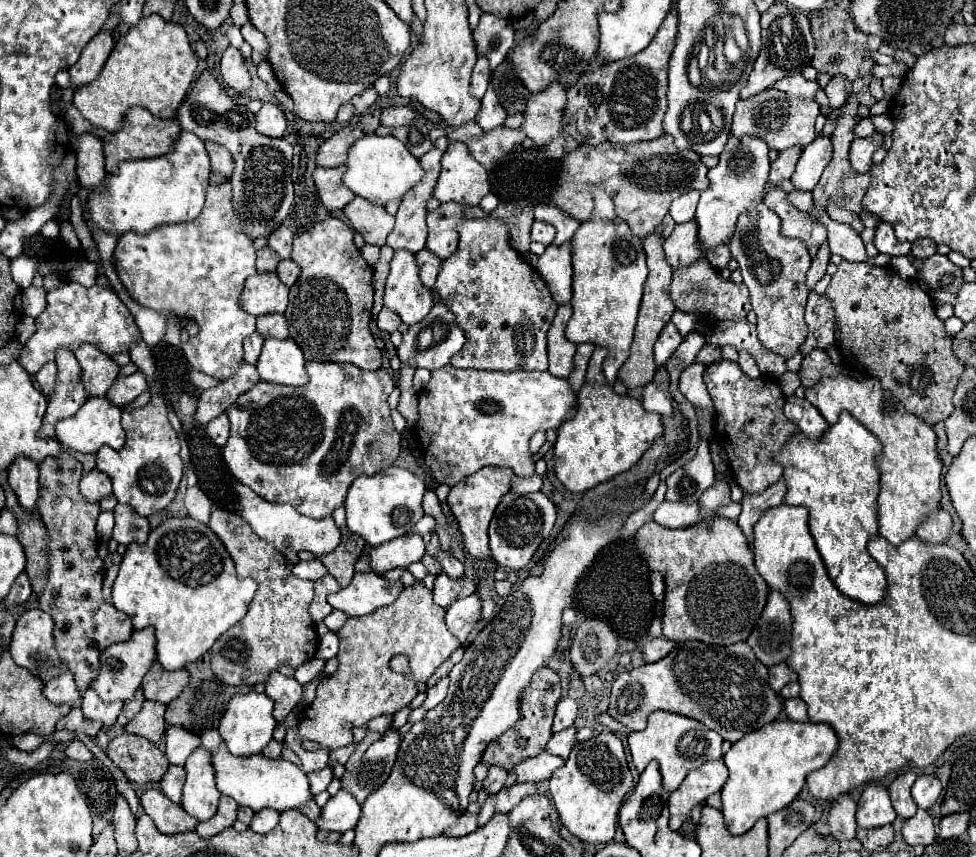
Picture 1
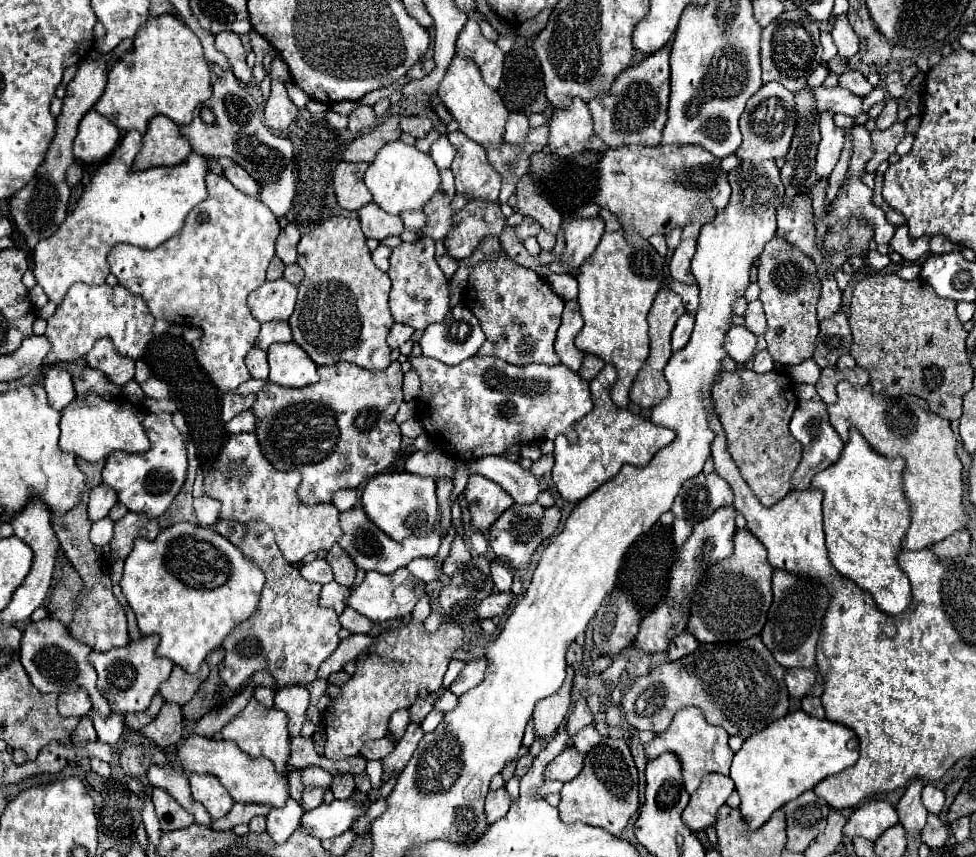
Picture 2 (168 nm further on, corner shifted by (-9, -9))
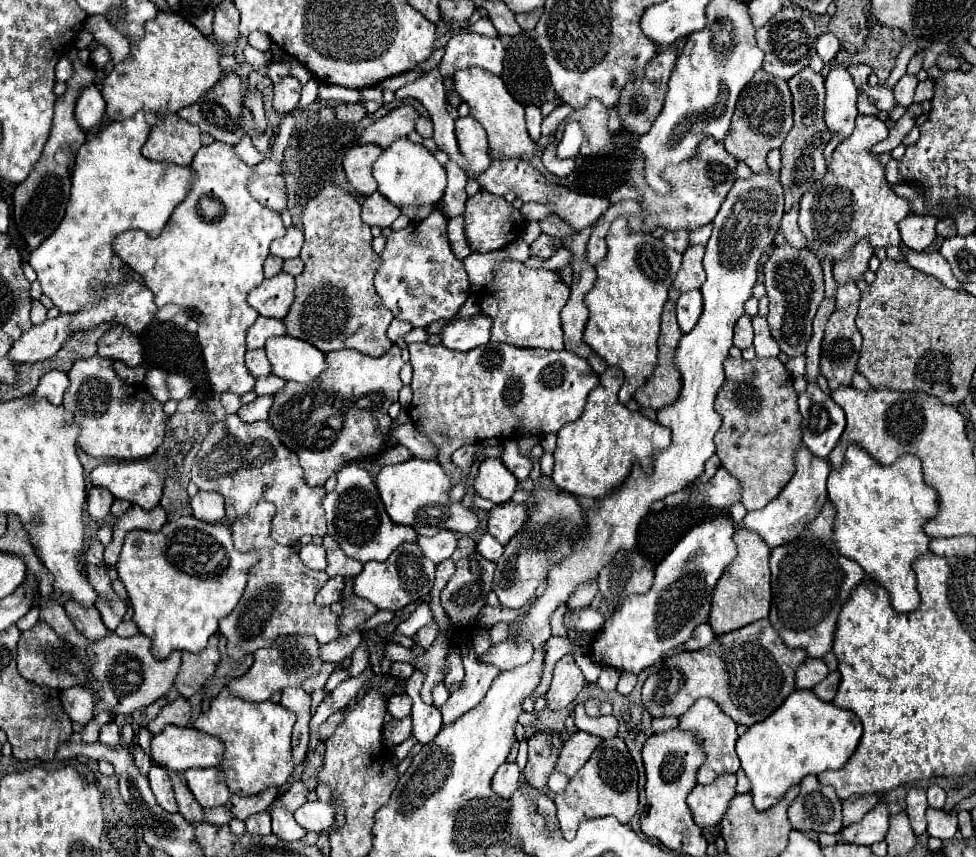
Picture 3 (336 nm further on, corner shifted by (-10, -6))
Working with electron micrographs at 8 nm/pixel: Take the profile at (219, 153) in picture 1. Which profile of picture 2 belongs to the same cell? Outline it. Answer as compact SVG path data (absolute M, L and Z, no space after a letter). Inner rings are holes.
M231 166L225 170L225 176L231 180L231 184L235 184L235 188L239 188L241 192L253 196L253 198L259 198L259 192L261 192L261 186L241 168L241 166Z

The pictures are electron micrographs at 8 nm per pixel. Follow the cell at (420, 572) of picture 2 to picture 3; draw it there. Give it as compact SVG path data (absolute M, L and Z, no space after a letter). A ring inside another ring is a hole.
M440 531L434 537L418 537L416 543L420 545L420 551L424 551L424 557L428 557L434 565L450 559L456 549L456 537L452 531Z

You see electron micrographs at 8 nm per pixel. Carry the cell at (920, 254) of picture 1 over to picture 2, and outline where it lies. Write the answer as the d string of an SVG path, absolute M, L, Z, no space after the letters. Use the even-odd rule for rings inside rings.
M933 236L929 244L931 244L933 254L945 254L945 252L953 252L957 248L947 236Z

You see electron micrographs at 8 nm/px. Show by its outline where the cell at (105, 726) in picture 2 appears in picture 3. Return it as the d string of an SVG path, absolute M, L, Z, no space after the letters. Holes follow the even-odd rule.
M110 721L108 725L104 725L104 729L100 731L100 743L112 747L112 745L120 745L120 729L114 721Z

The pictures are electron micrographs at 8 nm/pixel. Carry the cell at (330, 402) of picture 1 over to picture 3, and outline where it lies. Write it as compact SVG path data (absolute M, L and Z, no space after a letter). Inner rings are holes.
M396 345L386 355L376 359L366 357L354 349L332 351L326 355L326 363L328 367L312 383L286 381L284 389L274 395L274 405L268 415L268 423L278 431L280 441L300 457L304 481L312 487L324 485L330 475L338 473L344 465L358 459L376 457L382 451L392 429L388 407L398 401L398 391L402 389L400 367L404 365L404 361L400 355L400 347Z

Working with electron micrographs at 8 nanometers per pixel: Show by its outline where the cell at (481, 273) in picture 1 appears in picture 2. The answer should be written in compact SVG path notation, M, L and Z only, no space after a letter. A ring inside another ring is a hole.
M505 252L491 254L483 264L473 266L469 274L469 308L473 308L487 336L487 342L479 350L483 356L493 354L509 360L509 364L557 364L559 358L553 342L561 324L563 306L565 302L537 272L515 264Z

